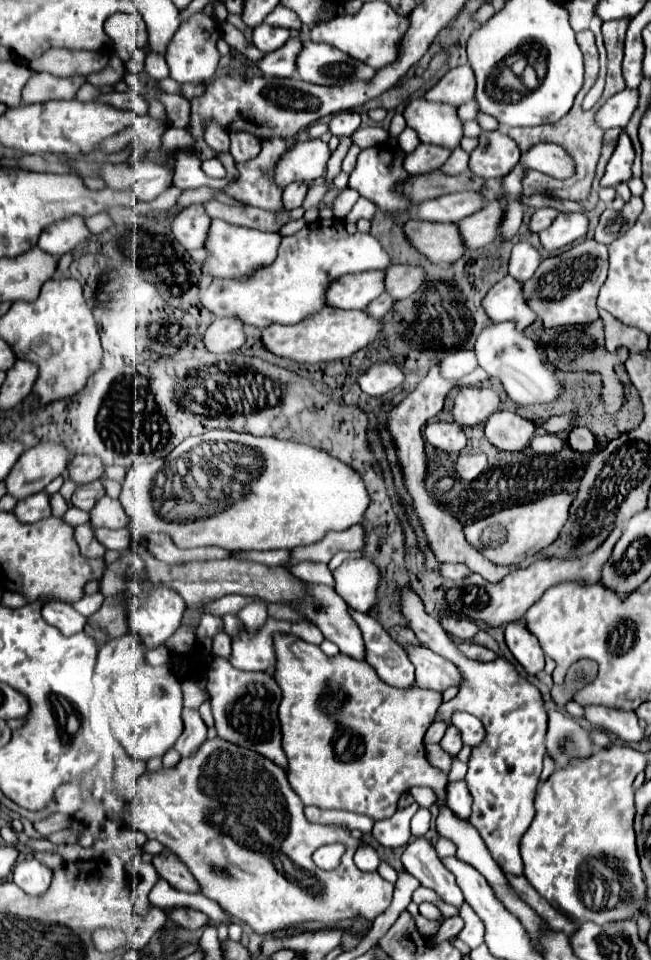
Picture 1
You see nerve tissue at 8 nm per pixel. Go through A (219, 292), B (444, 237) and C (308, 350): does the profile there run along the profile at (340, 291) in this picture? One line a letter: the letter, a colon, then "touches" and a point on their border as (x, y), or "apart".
A: touches (347, 274)
B: apart
C: touches (343, 308)

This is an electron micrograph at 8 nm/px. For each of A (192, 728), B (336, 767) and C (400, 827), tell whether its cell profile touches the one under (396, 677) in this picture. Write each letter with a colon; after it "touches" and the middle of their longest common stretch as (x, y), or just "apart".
A: apart
B: touches (384, 680)
C: apart

